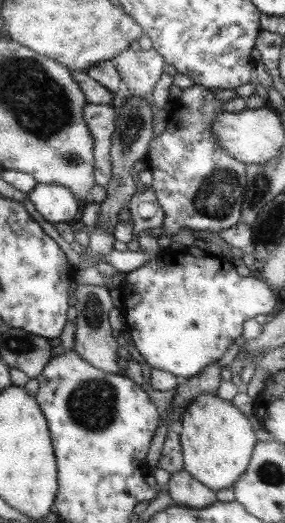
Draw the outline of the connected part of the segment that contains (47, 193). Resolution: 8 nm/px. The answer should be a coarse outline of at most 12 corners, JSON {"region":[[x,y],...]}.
{"region":[[37,183],[27,194],[50,224],[68,223],[80,207],[72,191]]}

